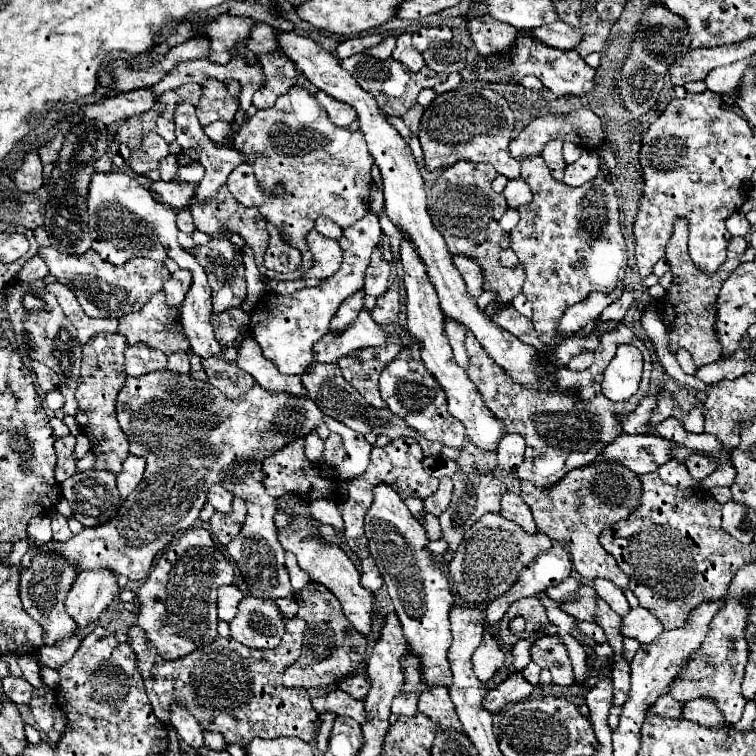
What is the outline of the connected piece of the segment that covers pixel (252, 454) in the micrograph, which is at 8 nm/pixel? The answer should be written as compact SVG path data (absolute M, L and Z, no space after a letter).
M170 371L126 377L126 385L118 393L116 415L122 431L128 435L130 453L146 459L142 485L130 493L120 513L106 525L84 529L68 543L30 541L30 551L58 555L78 569L110 569L114 575L126 575L130 581L144 581L156 553L162 551L176 533L196 525L208 501L208 487L222 483L228 491L246 501L248 511L240 543L232 543L232 559L250 595L272 601L292 597L292 587L284 565L284 549L272 519L276 513L276 499L272 499L262 485L262 457L296 437L306 437L320 421L326 421L330 431L338 433L346 445L346 459L342 461L342 469L336 471L340 487L346 489L348 481L368 467L372 451L364 435L340 421L324 417L308 397L270 395L260 385L254 385L246 399L230 401L210 383Z

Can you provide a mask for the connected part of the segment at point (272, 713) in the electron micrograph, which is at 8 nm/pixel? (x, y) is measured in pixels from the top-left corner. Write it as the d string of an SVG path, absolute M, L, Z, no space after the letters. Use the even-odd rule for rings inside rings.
M294 617L288 619L282 643L274 651L256 651L234 639L216 637L210 645L176 661L164 661L150 641L146 641L146 631L140 627L128 629L128 643L138 657L146 695L160 723L168 723L170 703L180 699L194 711L202 729L222 733L228 745L238 743L244 747L244 743L254 737L278 739L282 736L299 737L309 743L315 739L320 725L310 695L306 689L286 689L282 683L284 669L292 665L302 651L304 629L306 621Z

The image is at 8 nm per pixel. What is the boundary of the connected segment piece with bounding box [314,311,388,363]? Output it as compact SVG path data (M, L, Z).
M362 311L354 325L346 329L346 333L328 333L314 345L314 357L322 363L338 363L338 359L350 355L356 349L364 347L384 347L388 343L388 329L372 319L368 311Z

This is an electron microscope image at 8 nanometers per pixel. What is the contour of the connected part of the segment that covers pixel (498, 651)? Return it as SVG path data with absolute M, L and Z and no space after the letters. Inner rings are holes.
M484 633L482 645L474 653L474 673L480 681L488 681L502 665L504 665L504 651L498 645L498 639L490 633Z

